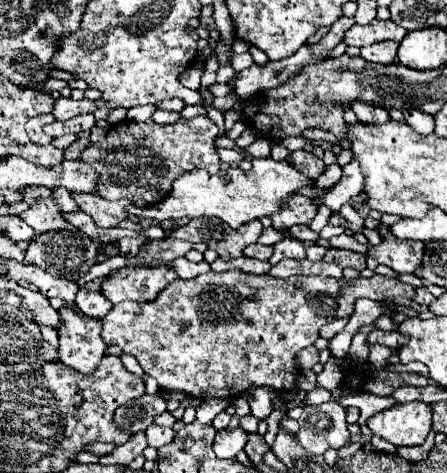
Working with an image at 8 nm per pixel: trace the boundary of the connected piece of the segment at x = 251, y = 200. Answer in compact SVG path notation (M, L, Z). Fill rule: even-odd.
M251 159L251 169L243 171L239 167L229 167L227 171L219 171L215 175L207 173L205 169L191 169L179 175L173 181L171 191L165 199L149 205L149 207L129 207L131 215L149 217L155 221L165 219L193 219L193 217L219 217L229 227L237 229L247 221L259 219L269 213L277 213L285 199L293 195L301 187L311 187L313 181L297 171L287 161L273 161L267 159Z

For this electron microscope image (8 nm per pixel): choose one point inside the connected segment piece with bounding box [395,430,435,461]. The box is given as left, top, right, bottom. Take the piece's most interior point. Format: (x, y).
(419, 453)

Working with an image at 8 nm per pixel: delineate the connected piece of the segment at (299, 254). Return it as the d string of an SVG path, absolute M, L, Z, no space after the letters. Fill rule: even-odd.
M285 237L279 243L275 243L275 251L273 251L269 263L277 265L281 259L287 259L287 257L303 259L305 257L305 245L293 237Z

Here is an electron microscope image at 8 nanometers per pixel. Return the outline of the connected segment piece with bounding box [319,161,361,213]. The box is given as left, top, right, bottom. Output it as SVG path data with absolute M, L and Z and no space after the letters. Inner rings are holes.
M351 161L343 167L341 179L331 189L327 189L325 195L321 195L319 203L337 213L337 209L341 209L343 203L347 203L351 197L357 197L359 193L361 193L361 171L359 165Z

